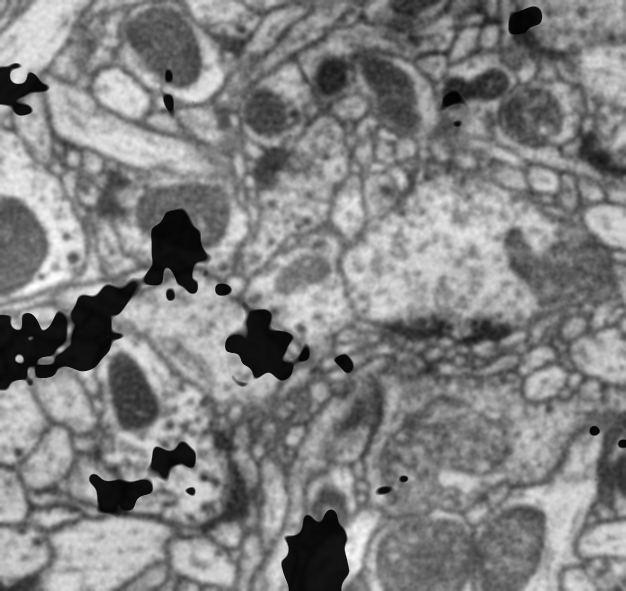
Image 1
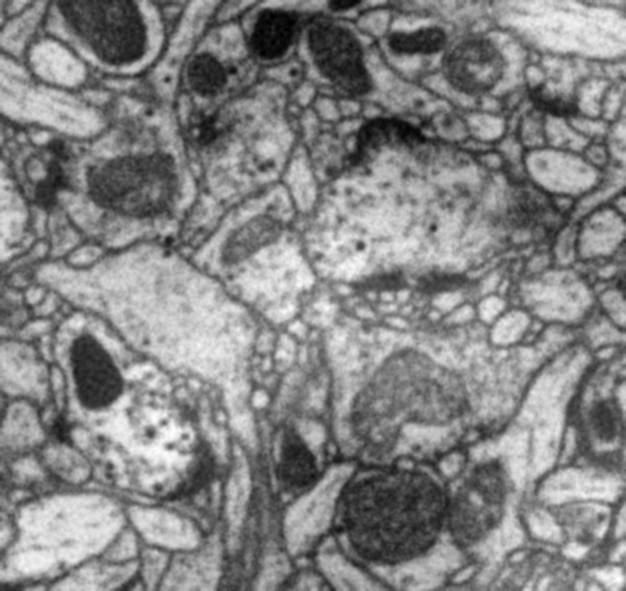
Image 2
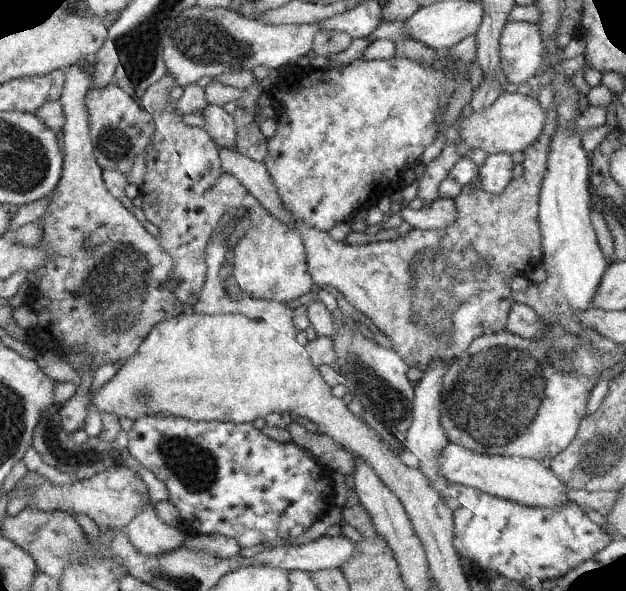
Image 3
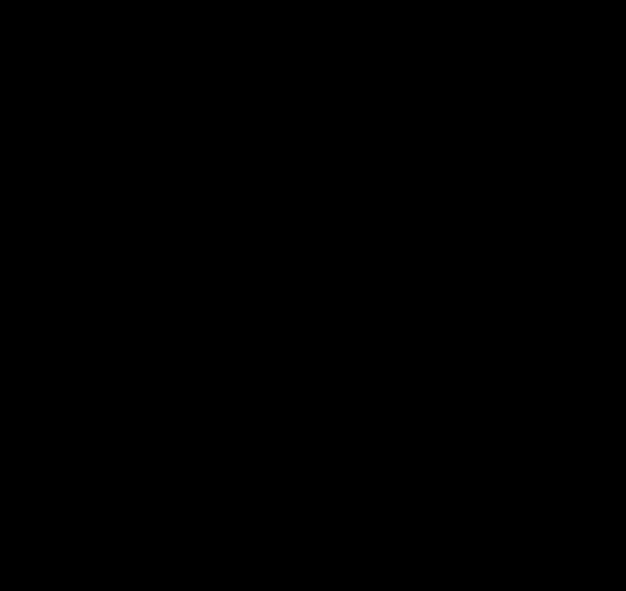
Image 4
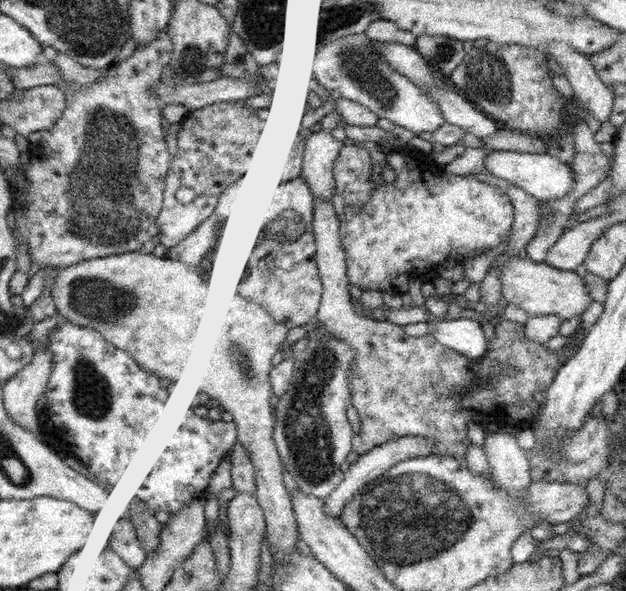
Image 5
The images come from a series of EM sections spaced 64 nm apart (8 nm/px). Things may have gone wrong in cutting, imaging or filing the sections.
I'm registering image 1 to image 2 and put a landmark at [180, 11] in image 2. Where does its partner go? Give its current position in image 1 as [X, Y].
[241, 44]

